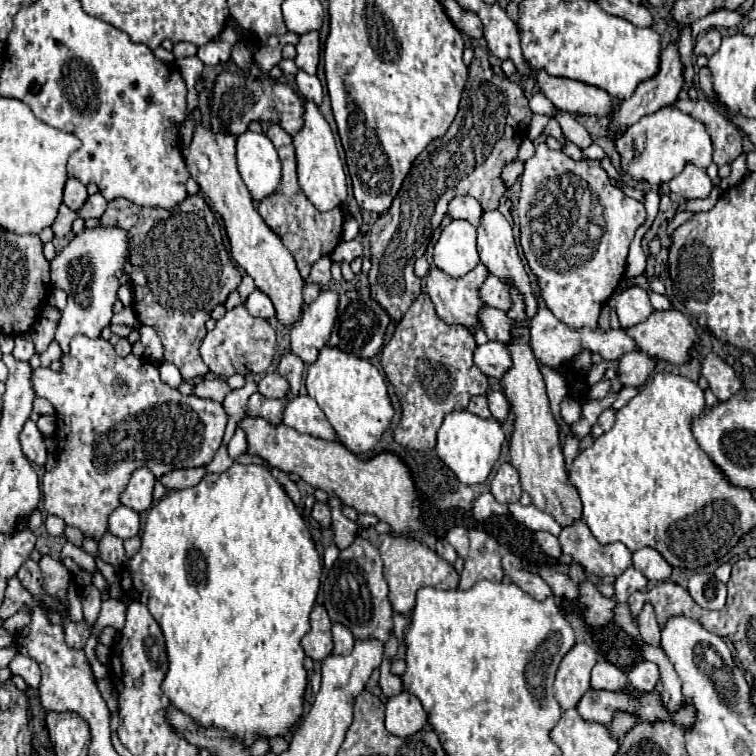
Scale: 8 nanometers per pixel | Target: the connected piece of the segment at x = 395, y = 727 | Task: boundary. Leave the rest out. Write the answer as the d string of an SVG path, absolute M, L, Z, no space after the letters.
M401 692L389 698L385 726L393 736L411 736L419 732L425 724L427 724L427 714L417 696Z

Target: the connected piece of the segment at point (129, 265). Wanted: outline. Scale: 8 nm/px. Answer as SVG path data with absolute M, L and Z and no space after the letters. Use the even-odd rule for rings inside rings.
M201 194L187 196L173 210L143 208L127 200L119 200L115 206L113 200L101 216L101 224L117 224L127 232L131 252L123 270L133 282L131 290L135 300L131 308L141 324L155 328L165 348L165 362L175 364L183 380L205 376L209 368L199 356L205 322L211 318L211 310L217 304L225 304L227 296L241 284L241 272L223 246L221 228L213 210ZM187 212L199 218L187 218Z

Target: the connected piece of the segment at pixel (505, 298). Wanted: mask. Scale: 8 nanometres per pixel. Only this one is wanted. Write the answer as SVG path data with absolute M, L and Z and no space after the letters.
M491 272L487 274L485 282L479 286L479 300L491 308L499 308L499 310L509 308L509 292L505 292L503 282Z

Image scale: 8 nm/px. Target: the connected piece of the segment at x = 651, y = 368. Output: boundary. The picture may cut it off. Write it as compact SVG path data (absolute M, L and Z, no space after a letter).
M633 350L621 356L617 376L621 378L623 386L641 388L649 380L649 376L655 372L655 366L657 366L657 360L651 358L647 352Z

